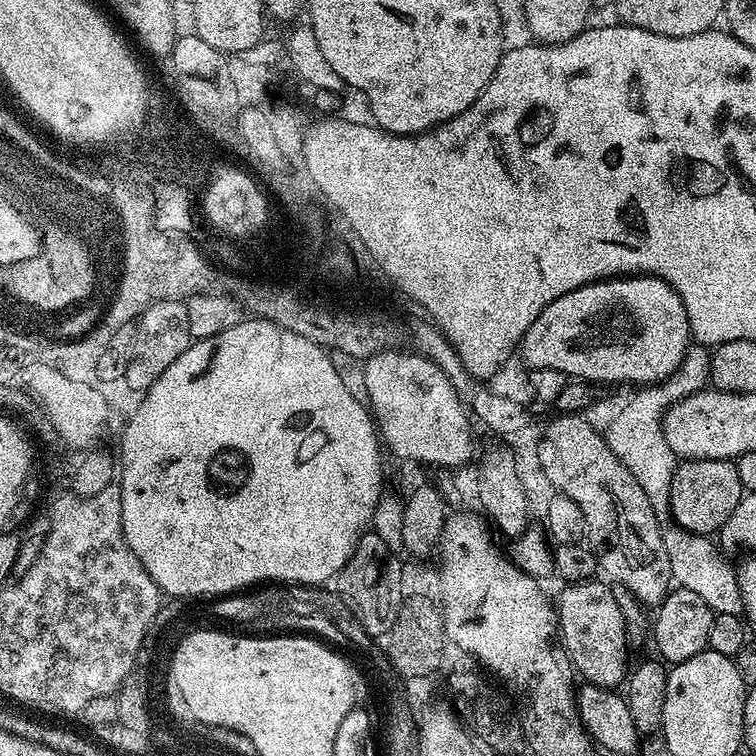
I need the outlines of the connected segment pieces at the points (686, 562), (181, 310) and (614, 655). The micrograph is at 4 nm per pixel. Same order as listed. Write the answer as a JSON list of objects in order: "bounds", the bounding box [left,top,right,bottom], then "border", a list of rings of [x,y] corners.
[{"bounds":[663,522,744,616],"border":[[[674,522],[669,523],[669,528],[667,525],[663,533],[666,558],[670,558],[673,581],[679,587],[698,594],[698,598],[702,598],[702,602],[706,602],[706,606],[710,606],[713,613],[721,612],[740,616],[744,612],[744,599],[736,581],[736,572],[731,563],[728,565],[719,556],[721,553],[717,545],[709,537],[699,536],[685,528],[679,528]]]},{"bounds":[123,300,192,394],"border":[[[166,300],[154,302],[145,309],[140,320],[135,321],[134,350],[130,350],[130,362],[126,365],[123,378],[125,385],[129,384],[137,394],[147,392],[149,386],[158,382],[162,374],[166,374],[170,362],[178,358],[192,343],[190,334],[190,314],[184,300]]]},{"bounds":[555,578,630,689],"border":[[[596,578],[581,580],[579,584],[568,584],[561,590],[560,604],[558,600],[555,605],[558,640],[581,681],[597,684],[603,688],[615,689],[625,683],[626,673],[630,668],[630,663],[628,664],[628,631],[630,628],[624,621],[622,610],[615,601],[611,587],[607,583],[599,584],[598,581],[599,579]]]}]

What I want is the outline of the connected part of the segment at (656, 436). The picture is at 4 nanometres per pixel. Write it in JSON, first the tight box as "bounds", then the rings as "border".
{"bounds":[606,343,712,522],"border":[[[693,343],[684,356],[676,373],[667,380],[651,386],[641,387],[625,403],[618,418],[606,425],[606,439],[610,450],[634,474],[638,486],[646,490],[646,498],[650,498],[650,506],[661,522],[669,519],[668,503],[670,502],[670,486],[676,473],[677,456],[667,445],[663,432],[664,414],[669,405],[687,398],[695,392],[706,388],[710,380],[712,358],[709,349],[703,344]]]}

